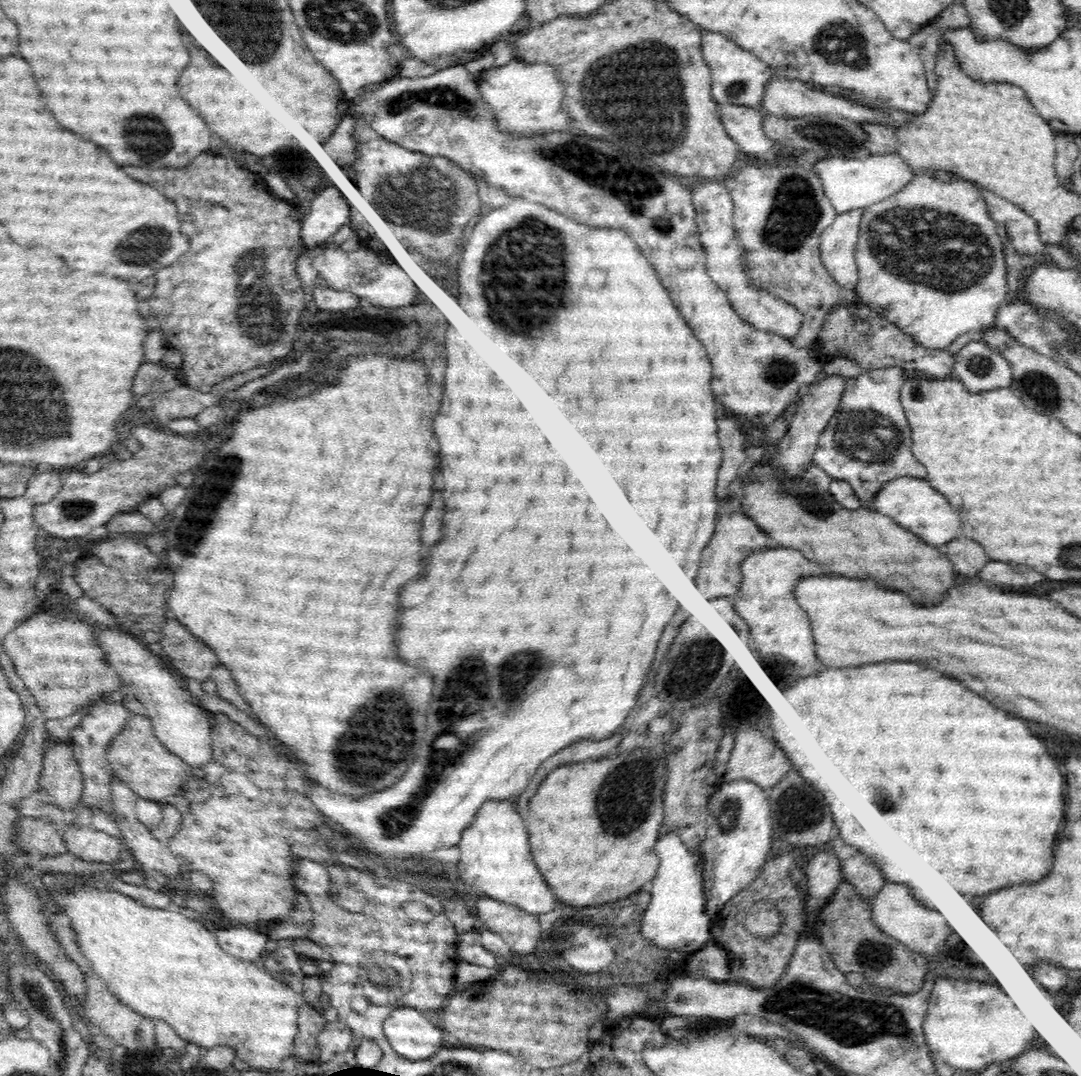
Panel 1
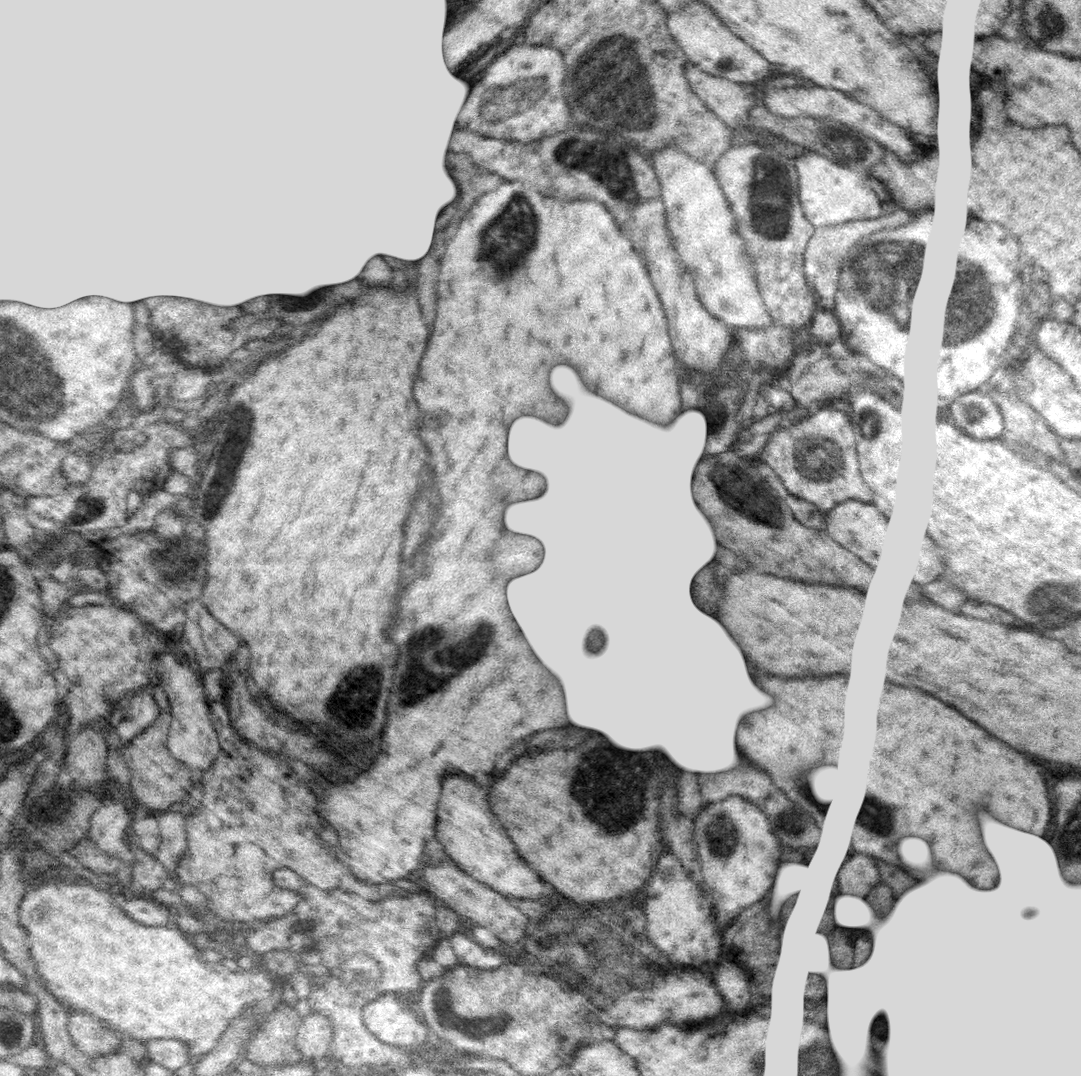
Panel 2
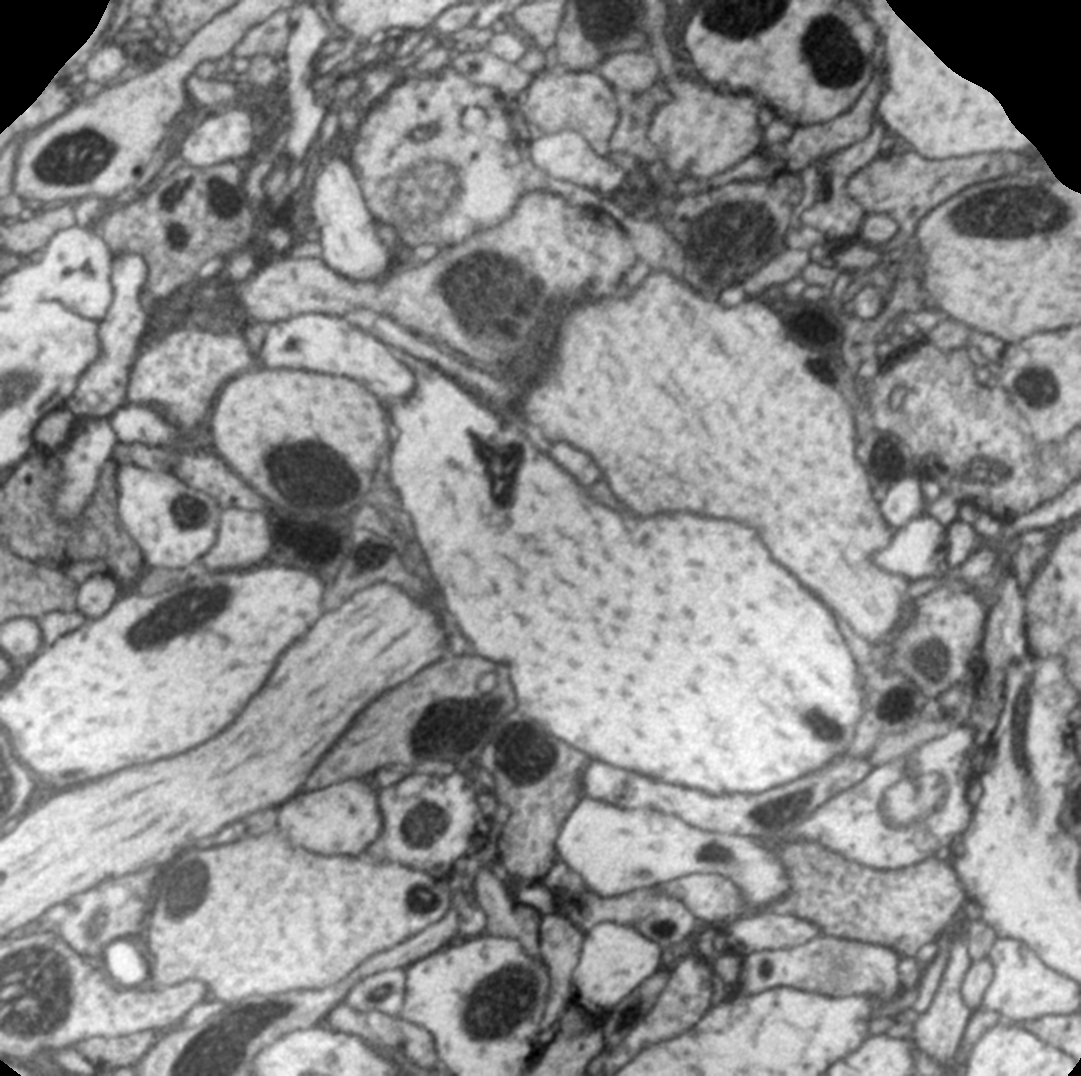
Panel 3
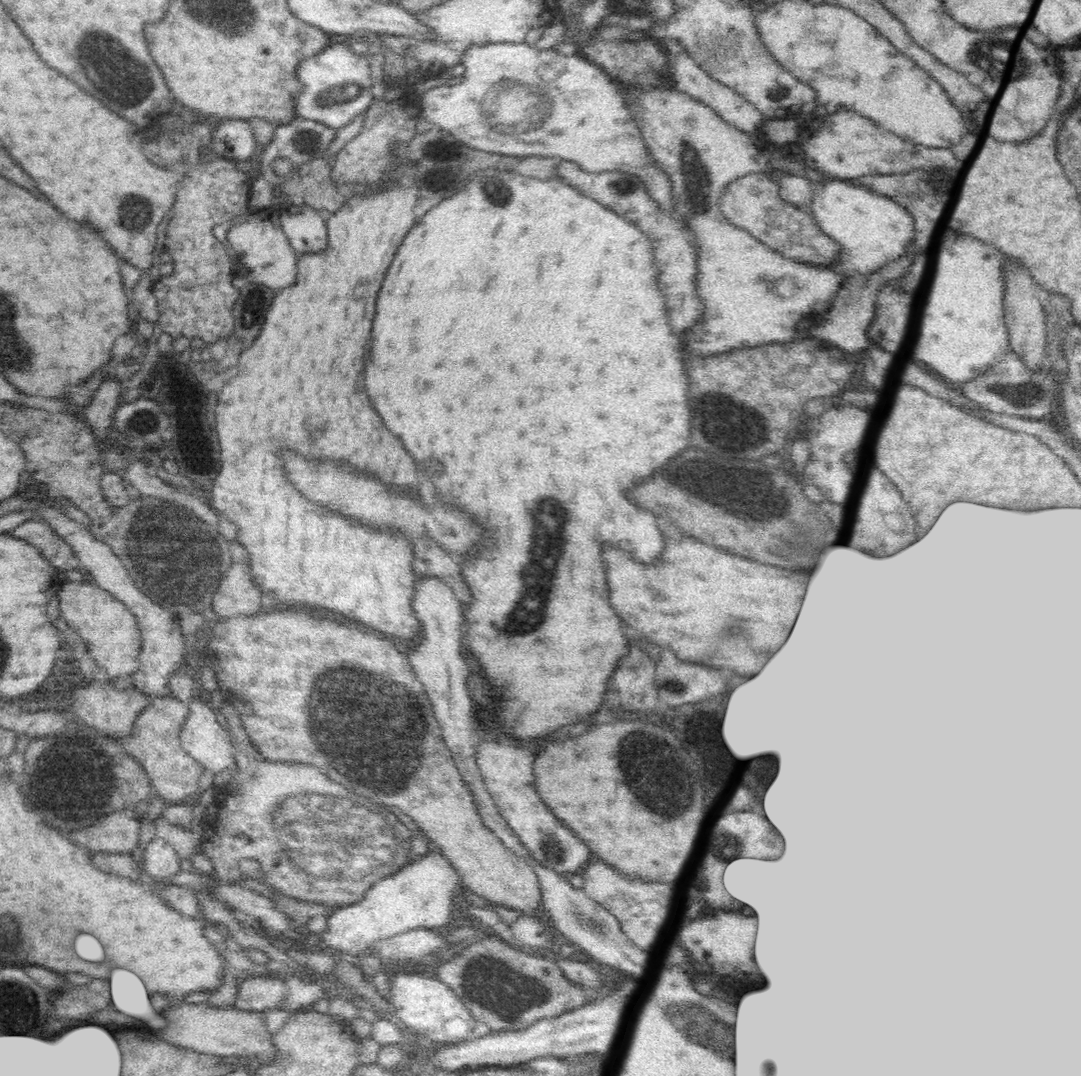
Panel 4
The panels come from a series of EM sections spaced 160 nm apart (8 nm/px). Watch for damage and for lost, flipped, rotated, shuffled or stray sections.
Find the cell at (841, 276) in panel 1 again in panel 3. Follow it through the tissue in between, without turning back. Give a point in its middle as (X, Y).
(559, 941)

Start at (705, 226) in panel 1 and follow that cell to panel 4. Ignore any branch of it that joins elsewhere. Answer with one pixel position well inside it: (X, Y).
(706, 155)

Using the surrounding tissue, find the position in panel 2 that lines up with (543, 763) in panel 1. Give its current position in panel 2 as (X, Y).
(504, 761)

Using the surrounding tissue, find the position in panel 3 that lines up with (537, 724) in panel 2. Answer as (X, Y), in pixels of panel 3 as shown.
(389, 462)

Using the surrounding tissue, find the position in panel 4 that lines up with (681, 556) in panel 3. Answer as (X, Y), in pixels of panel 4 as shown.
(419, 428)

